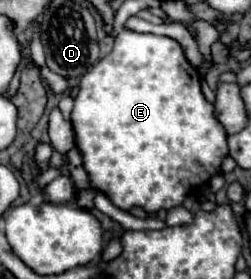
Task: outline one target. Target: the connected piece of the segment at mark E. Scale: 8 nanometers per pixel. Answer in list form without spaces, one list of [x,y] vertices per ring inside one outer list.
[[[123,28],[113,44],[113,50],[99,60],[79,82],[79,94],[75,96],[75,108],[71,114],[71,124],[75,130],[75,142],[77,148],[83,154],[83,166],[89,174],[89,182],[93,188],[101,190],[115,206],[121,210],[131,210],[133,206],[141,206],[145,212],[159,212],[159,210],[169,210],[173,206],[179,206],[181,200],[189,194],[189,190],[203,186],[211,176],[221,172],[221,162],[227,156],[227,134],[223,134],[223,128],[219,122],[215,122],[213,114],[213,104],[209,104],[203,94],[201,94],[201,84],[199,84],[199,74],[197,70],[187,62],[181,46],[167,36],[155,36],[155,34],[139,34],[133,30]]]

